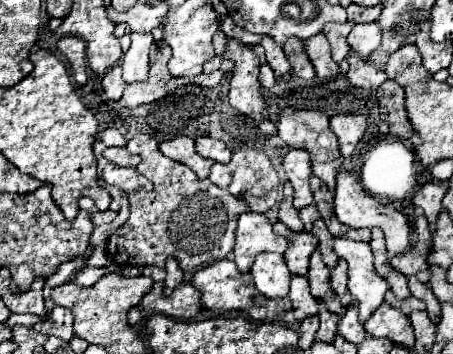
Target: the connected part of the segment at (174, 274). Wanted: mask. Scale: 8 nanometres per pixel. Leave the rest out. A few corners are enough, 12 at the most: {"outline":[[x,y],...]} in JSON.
{"outline":[[167,259],[163,293],[171,295],[171,289],[183,281],[183,271],[175,259]]}

